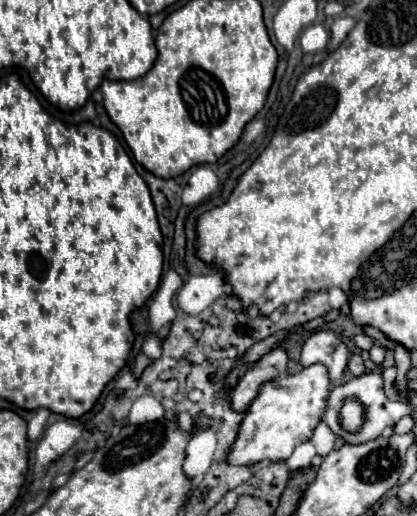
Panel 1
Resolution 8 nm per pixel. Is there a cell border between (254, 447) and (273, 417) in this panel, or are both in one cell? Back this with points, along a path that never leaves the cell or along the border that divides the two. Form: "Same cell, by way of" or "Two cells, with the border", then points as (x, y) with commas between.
Same cell, by way of (262, 429)

